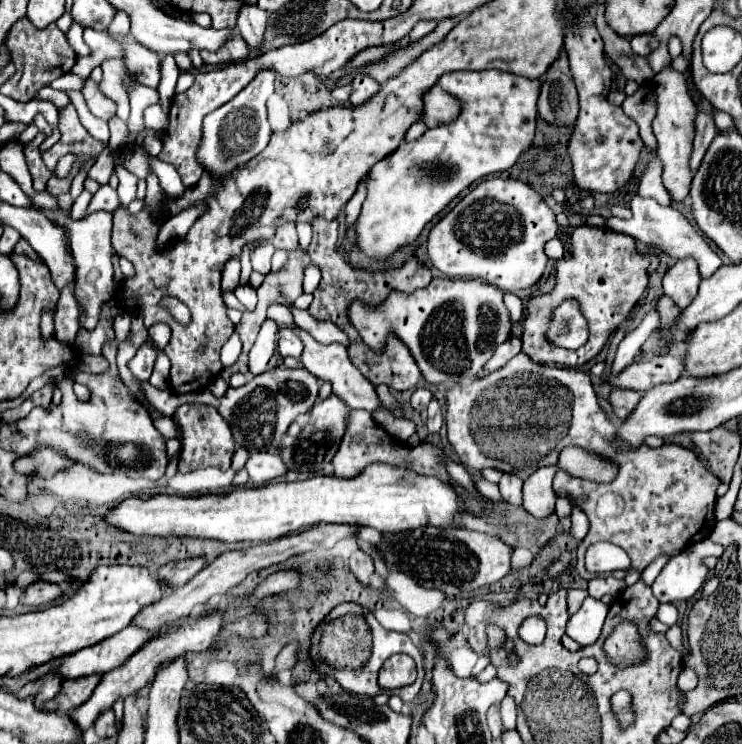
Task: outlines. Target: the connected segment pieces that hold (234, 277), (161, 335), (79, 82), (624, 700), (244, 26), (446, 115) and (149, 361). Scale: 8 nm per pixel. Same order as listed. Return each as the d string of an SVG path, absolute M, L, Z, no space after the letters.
M230 259L226 265L224 265L224 271L222 271L222 289L224 291L232 291L236 285L238 285L238 279L240 279L240 259Z
M156 323L156 325L152 325L152 327L148 329L148 337L150 337L160 349L164 349L164 347L168 345L168 341L170 341L170 327L164 325L164 323Z
M66 73L60 79L56 79L56 81L50 83L52 89L60 89L60 91L66 91L66 89L82 89L82 85L84 85L84 79L78 79L72 73Z
M616 691L616 695L612 695L610 699L612 703L612 711L620 723L620 727L628 727L628 723L632 723L634 719L634 709L632 709L632 697L628 695L628 691Z
M244 5L238 15L238 31L244 41L258 51L260 43L264 43L264 31L268 27L268 11L258 5Z
M432 87L432 91L424 95L424 115L420 115L418 121L430 129L456 119L458 111L460 105L450 93L442 91L440 87Z
M142 345L136 355L130 359L128 363L128 369L140 379L140 381L148 381L150 375L152 375L152 367L154 367L154 359L156 359L156 353L150 345Z

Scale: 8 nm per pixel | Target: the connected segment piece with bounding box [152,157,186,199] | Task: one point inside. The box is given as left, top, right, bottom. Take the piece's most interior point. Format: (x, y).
(170, 182)

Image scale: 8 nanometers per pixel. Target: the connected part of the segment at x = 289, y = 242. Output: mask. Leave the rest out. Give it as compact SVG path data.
M282 223L270 241L276 249L286 249L286 251L296 249L298 247L298 235L294 229L294 223Z

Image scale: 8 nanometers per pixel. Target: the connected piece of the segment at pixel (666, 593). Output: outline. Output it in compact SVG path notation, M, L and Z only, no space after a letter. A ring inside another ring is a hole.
M690 545L664 565L652 585L652 591L660 603L684 601L702 587L706 577L708 567L696 557L696 549Z

